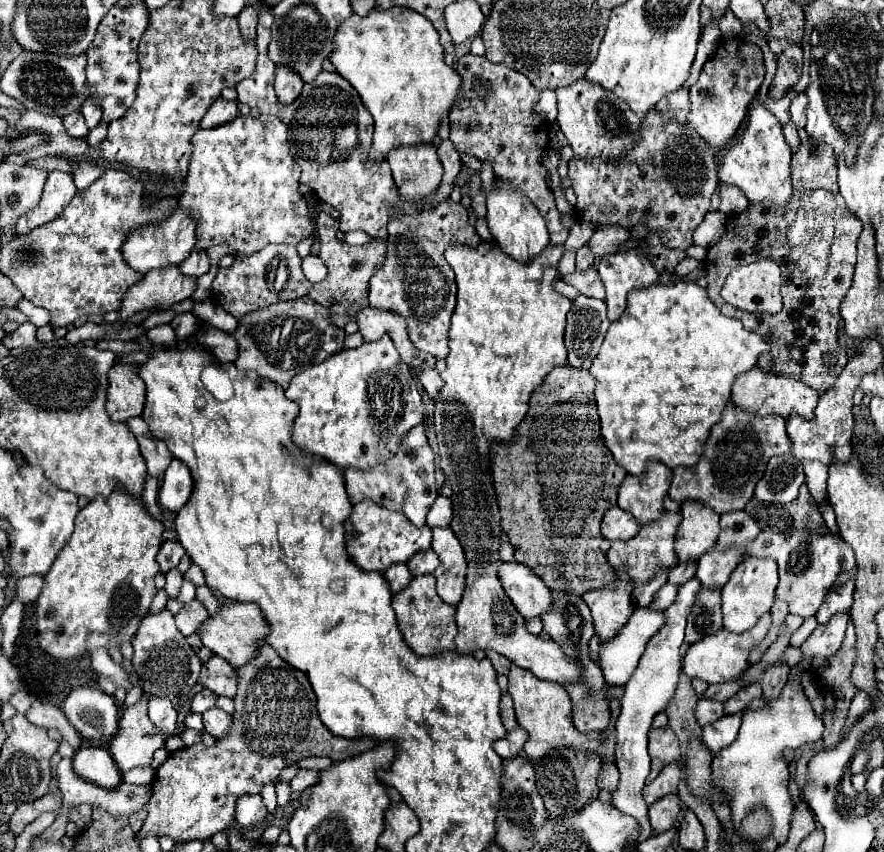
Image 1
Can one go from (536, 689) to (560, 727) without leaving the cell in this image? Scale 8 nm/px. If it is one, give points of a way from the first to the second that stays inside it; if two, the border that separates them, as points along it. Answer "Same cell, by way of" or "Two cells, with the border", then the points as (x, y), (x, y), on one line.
Same cell, by way of (549, 707)

